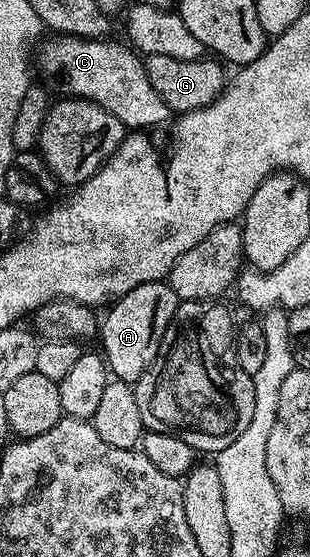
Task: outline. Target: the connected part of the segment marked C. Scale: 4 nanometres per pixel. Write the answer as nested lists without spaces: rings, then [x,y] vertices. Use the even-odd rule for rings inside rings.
[[[67,34],[51,36],[47,43],[44,41],[38,47],[38,73],[40,70],[47,78],[59,78],[68,95],[105,108],[121,120],[124,128],[132,131],[143,132],[148,129],[146,126],[159,126],[167,117],[170,119],[173,112],[165,100],[153,92],[153,84],[149,84],[149,76],[143,67],[143,58],[130,45],[109,41]]]

